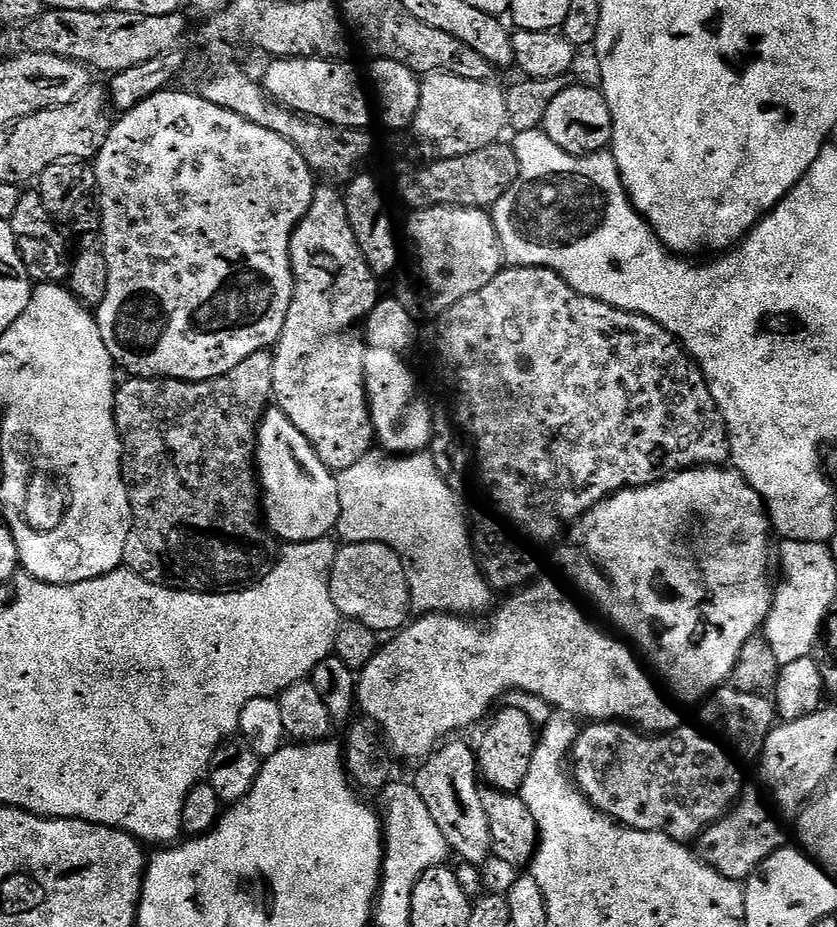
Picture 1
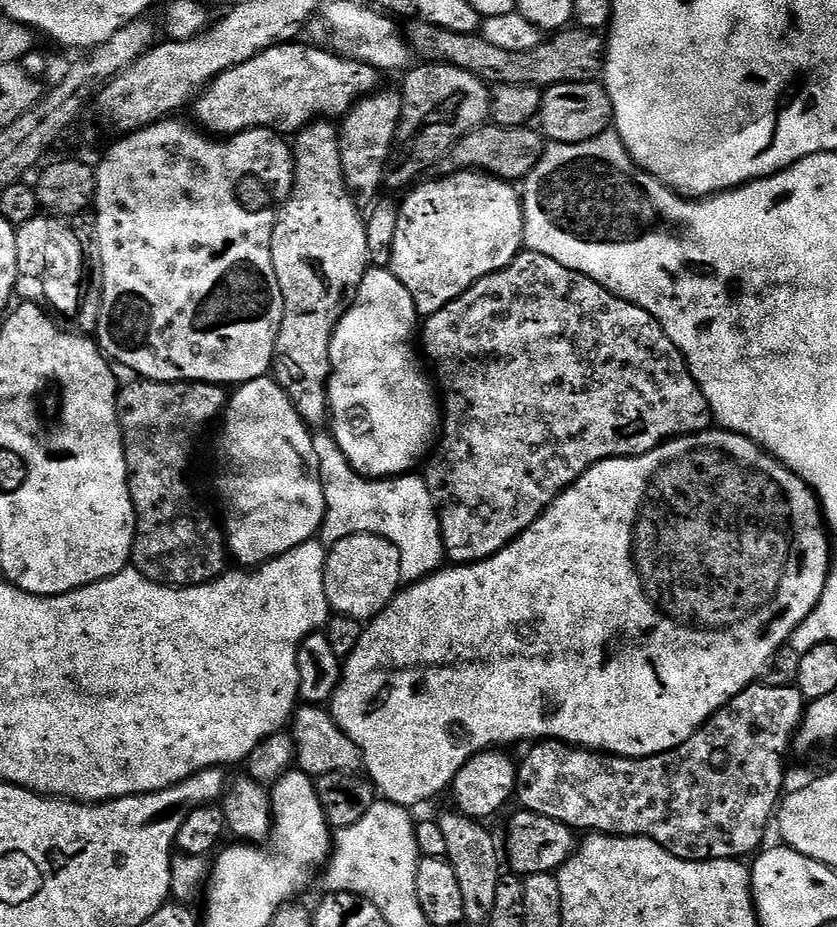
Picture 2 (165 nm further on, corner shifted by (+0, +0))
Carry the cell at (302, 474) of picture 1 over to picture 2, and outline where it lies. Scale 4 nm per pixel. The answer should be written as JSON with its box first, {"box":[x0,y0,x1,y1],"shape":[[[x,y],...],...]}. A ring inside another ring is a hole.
{"box":[216,378,326,570],"shape":[[[265,378],[263,380],[251,380],[245,384],[239,385],[229,395],[228,406],[222,413],[222,425],[224,424],[224,433],[220,436],[220,468],[221,472],[216,476],[216,492],[220,495],[220,504],[224,507],[224,520],[222,516],[222,527],[224,529],[224,539],[228,545],[228,551],[231,559],[236,560],[237,565],[251,570],[264,564],[267,560],[278,558],[294,546],[302,546],[302,542],[313,539],[319,533],[320,527],[324,525],[324,511],[326,510],[326,498],[324,497],[324,487],[322,478],[318,470],[318,454],[314,454],[313,433],[309,425],[305,424],[304,419],[298,414],[298,410],[290,402],[290,398],[281,390],[275,379]]]}

